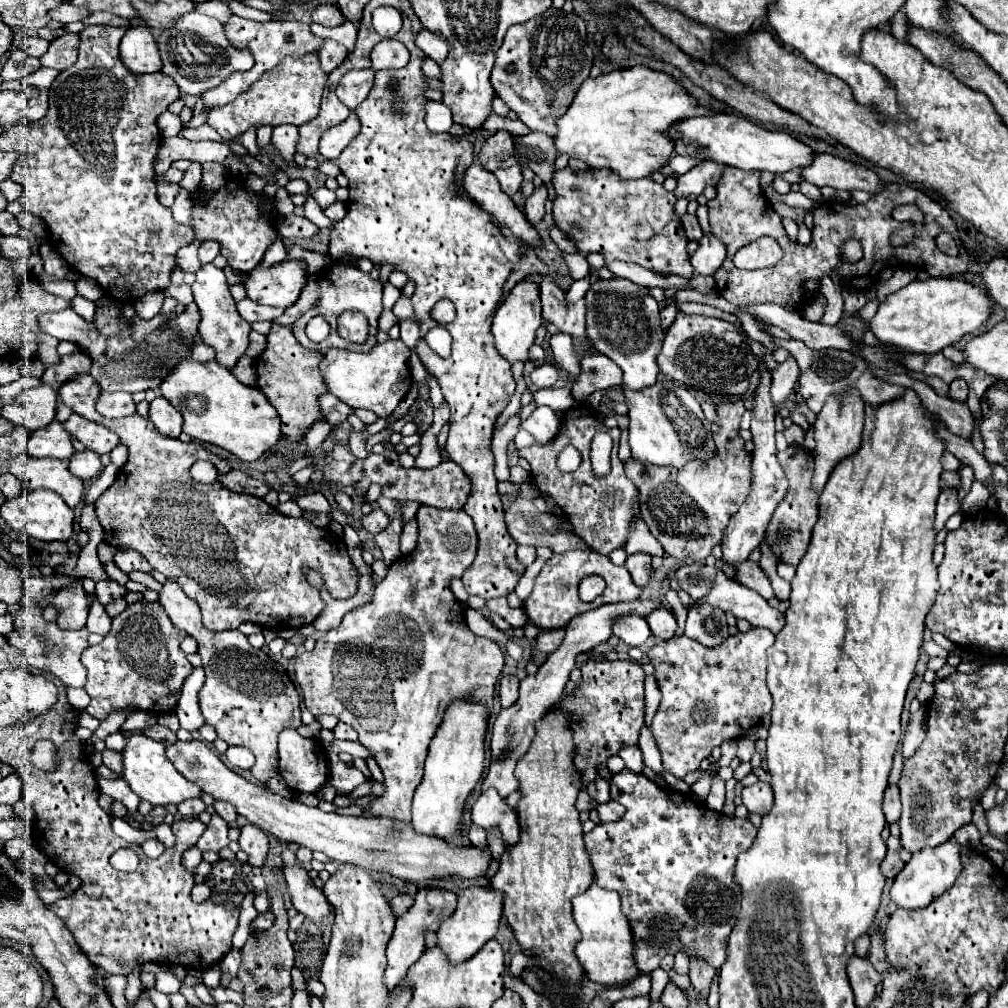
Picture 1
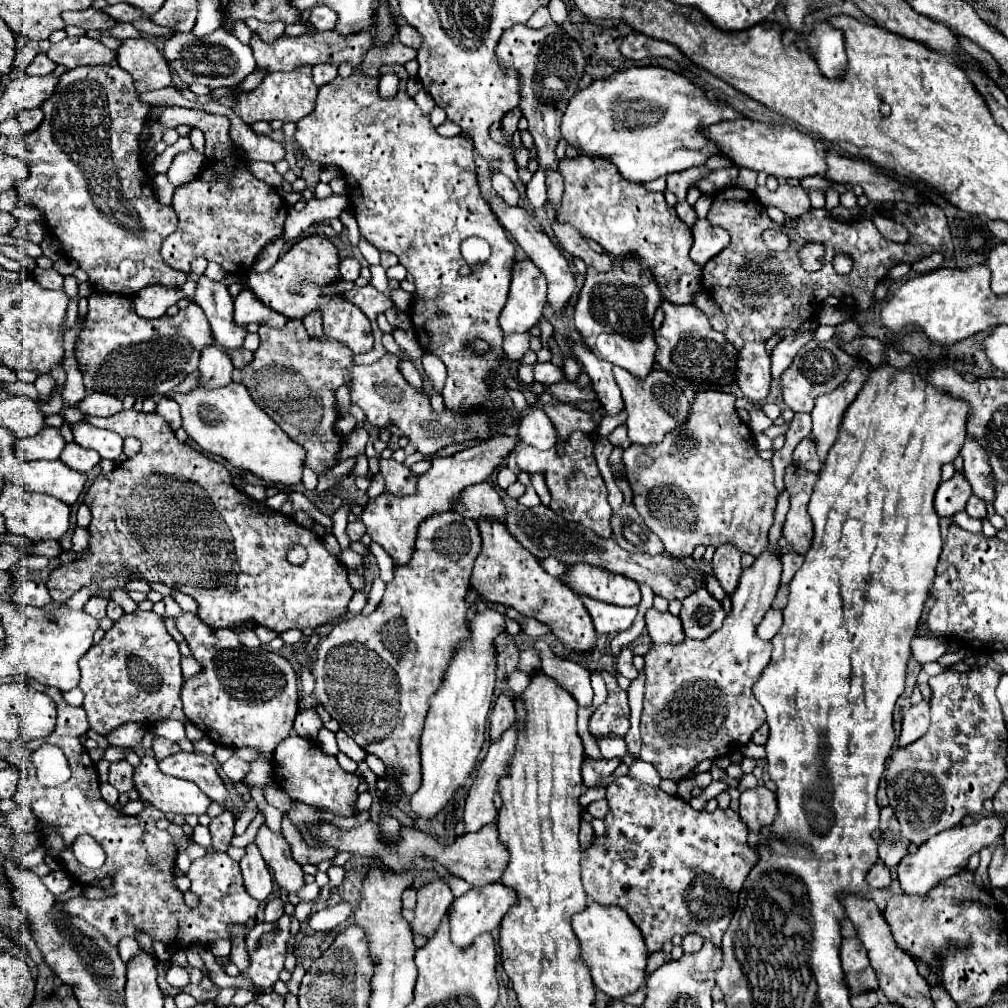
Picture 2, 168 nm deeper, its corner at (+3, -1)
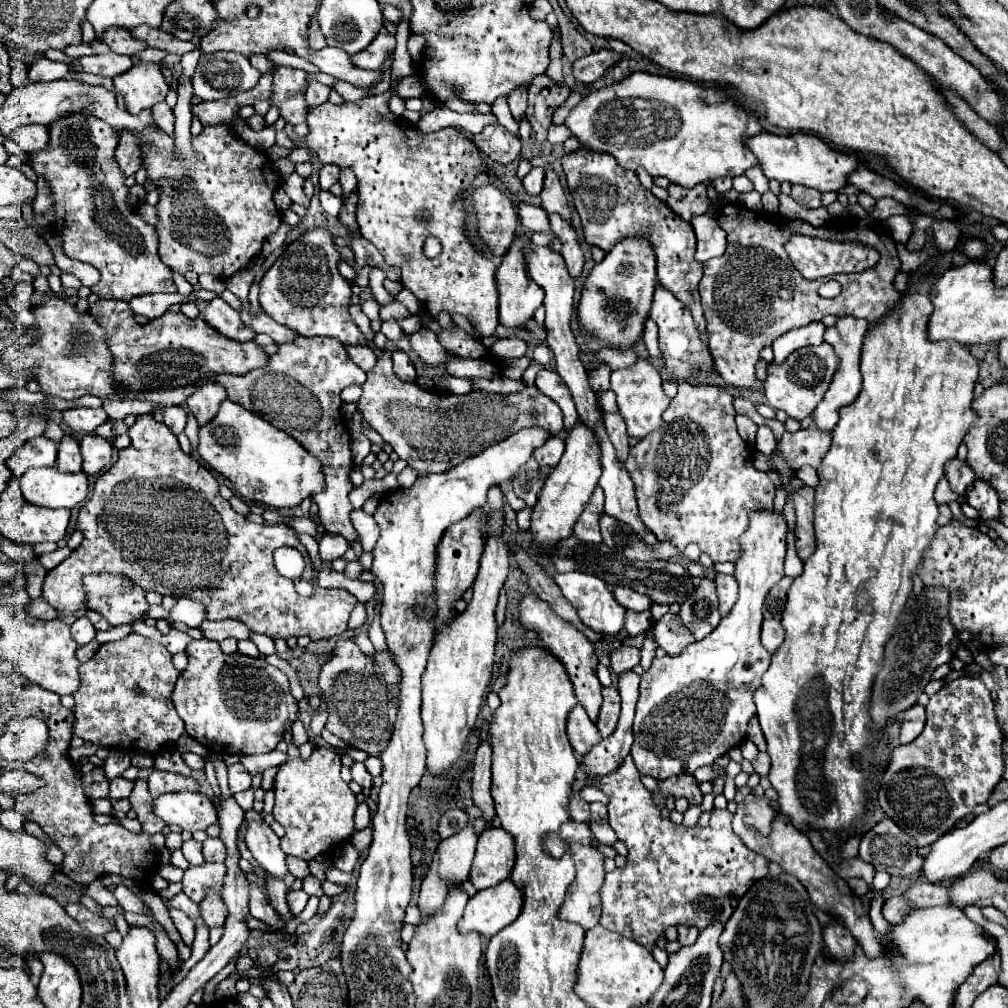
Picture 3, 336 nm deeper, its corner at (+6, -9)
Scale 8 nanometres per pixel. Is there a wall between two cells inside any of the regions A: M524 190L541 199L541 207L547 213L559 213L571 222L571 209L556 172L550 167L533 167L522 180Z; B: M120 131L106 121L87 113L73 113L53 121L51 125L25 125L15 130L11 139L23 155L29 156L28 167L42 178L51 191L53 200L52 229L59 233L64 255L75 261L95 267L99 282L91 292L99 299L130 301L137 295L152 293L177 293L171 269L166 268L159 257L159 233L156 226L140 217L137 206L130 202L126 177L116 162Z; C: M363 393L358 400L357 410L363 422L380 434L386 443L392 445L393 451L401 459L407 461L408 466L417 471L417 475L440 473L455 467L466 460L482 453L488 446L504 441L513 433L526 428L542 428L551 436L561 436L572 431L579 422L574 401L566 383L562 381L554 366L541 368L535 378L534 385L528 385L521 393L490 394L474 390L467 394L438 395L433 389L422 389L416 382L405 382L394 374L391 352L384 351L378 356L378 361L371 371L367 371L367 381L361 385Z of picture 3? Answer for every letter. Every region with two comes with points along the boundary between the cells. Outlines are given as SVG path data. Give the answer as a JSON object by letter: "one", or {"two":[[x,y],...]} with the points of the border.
{"A":{"two":[[545,168],[543,182],[539,196]]},"B":{"two":[[49,126],[47,144],[44,148],[29,156]]},"C":{"two":[[533,385],[557,404],[564,416],[562,422],[564,432]]}}

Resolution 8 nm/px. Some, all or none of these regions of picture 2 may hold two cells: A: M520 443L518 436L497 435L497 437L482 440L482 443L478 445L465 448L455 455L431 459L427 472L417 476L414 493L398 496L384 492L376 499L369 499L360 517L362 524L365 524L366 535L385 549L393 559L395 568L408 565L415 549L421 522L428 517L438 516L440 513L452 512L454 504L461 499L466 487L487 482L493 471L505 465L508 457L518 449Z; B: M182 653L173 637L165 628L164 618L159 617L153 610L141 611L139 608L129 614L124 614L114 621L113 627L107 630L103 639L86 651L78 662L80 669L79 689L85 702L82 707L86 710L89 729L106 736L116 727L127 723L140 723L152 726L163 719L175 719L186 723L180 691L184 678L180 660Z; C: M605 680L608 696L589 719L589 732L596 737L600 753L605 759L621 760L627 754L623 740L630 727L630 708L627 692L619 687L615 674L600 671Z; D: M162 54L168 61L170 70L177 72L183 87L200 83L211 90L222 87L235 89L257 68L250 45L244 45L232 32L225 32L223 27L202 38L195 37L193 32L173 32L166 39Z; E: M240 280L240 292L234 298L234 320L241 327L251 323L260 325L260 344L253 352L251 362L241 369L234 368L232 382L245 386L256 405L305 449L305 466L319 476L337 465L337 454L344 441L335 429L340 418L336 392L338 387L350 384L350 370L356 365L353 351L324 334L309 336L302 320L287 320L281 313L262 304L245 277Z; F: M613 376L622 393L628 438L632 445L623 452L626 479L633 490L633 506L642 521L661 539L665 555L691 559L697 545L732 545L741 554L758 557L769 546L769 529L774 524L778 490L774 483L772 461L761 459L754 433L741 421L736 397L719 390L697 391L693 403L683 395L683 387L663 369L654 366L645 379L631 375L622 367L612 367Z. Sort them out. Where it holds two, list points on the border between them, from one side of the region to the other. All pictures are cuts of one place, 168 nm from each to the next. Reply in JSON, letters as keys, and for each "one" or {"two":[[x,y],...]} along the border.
{"A":"one","B":"one","C":{"two":[[595,736],[613,734],[622,737]]},"D":"one","E":{"two":[[287,320],[279,327],[260,326]]},"F":{"two":[[690,403],[684,423],[668,431],[660,441],[646,445],[632,444]]}}

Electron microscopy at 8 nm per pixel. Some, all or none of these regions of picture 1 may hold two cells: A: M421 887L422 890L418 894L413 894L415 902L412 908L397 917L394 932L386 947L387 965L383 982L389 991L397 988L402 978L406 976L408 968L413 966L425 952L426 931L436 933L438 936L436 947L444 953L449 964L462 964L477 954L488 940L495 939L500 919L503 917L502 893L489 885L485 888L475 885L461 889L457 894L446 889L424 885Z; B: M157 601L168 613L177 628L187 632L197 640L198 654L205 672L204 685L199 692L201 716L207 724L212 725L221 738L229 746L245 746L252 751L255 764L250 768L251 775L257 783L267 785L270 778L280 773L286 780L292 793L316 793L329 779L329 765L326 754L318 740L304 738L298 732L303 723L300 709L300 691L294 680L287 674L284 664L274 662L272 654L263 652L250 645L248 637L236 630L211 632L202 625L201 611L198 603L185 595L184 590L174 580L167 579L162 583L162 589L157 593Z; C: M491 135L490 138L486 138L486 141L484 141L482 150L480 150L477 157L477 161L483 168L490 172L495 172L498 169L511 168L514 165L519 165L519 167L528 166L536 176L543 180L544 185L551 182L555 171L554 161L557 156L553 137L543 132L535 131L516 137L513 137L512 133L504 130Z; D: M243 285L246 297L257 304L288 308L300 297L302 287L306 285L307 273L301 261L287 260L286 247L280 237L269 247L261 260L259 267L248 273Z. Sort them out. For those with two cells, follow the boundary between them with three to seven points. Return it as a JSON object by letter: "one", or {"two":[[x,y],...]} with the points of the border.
{"A":{"two":[[457,894],[455,909],[435,932]]},"B":{"two":[[297,729],[285,727],[278,734],[276,746],[278,772]]},"C":{"two":[[514,137],[514,157],[517,164]]},"D":{"two":[[286,260],[284,259],[270,267],[259,267]]}}

